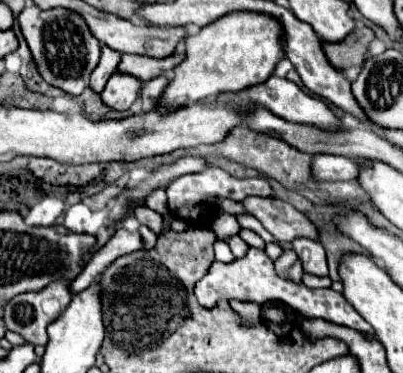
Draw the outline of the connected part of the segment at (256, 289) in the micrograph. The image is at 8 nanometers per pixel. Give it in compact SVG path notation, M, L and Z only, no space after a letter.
M254 246L248 248L244 258L236 258L234 262L228 262L228 264L212 262L210 270L196 284L196 298L206 308L212 308L218 300L230 300L230 298L254 300L258 304L274 300L274 302L290 306L292 310L296 310L302 316L324 318L324 320L330 320L330 322L336 322L336 324L350 326L350 328L360 330L360 332L370 334L370 336L374 334L374 330L368 326L368 322L362 316L358 316L358 312L344 300L342 294L334 292L332 288L308 288L302 282L294 282L290 278L280 278L276 274L274 262L266 254L266 250L254 248Z

